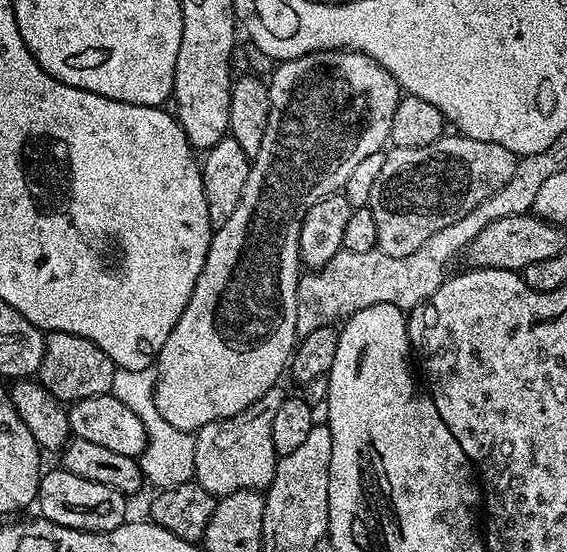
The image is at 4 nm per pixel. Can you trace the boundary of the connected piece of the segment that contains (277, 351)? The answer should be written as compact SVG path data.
M324 50L322 52L310 52L304 56L298 56L292 60L284 60L278 65L279 68L272 74L267 84L269 90L269 126L265 130L265 138L261 141L261 150L251 160L251 169L247 175L247 181L243 191L239 193L237 210L229 214L225 226L214 229L209 254L205 258L205 266L197 278L197 286L181 314L177 318L177 326L165 338L165 346L161 346L157 359L154 361L155 370L155 401L157 410L169 426L177 426L177 430L185 430L192 434L199 431L209 422L224 420L230 416L236 416L244 412L261 394L265 394L270 388L280 383L279 375L288 371L291 363L291 354L295 350L297 337L297 286L301 275L301 261L299 258L299 235L303 219L308 210L318 200L324 200L326 196L336 195L342 189L343 184L353 174L353 169L359 165L369 154L377 154L384 151L389 141L389 126L393 124L393 110L397 110L397 102L401 98L401 89L385 69L373 58L369 58L363 52L350 50Z

